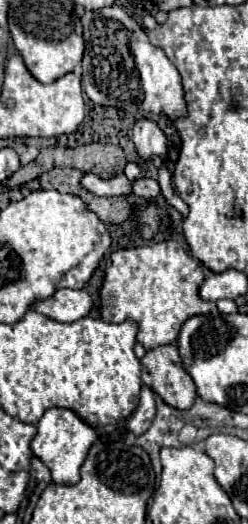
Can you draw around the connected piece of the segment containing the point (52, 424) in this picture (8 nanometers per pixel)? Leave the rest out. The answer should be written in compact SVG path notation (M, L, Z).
M49 408L41 420L37 422L37 434L31 442L33 454L49 468L53 484L77 484L79 482L79 468L97 436L97 430L89 424L85 424L75 412L65 408Z

